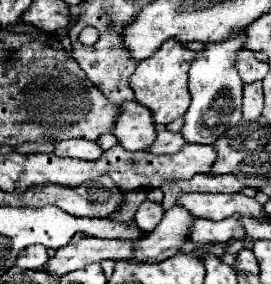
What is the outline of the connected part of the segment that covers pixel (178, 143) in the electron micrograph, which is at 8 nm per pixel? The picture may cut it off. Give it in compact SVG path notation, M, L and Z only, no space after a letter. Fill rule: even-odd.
M161 130L157 132L155 144L151 144L151 148L145 148L145 150L151 150L153 154L173 154L173 152L179 152L183 146L185 146L185 140L183 136L179 136L179 132Z

